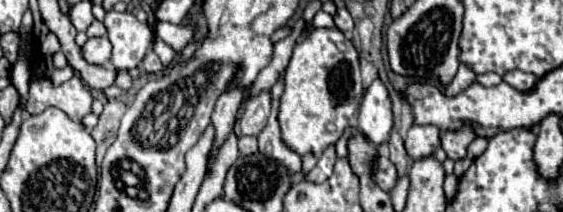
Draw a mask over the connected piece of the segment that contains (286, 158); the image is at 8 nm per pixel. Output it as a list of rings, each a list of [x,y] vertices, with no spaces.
[[[283,76],[279,78],[279,82],[273,86],[271,96],[273,96],[273,108],[271,108],[271,116],[269,122],[265,126],[265,130],[257,136],[259,140],[259,152],[277,160],[279,164],[287,166],[287,170],[291,174],[297,174],[301,170],[301,156],[295,154],[293,150],[289,150],[283,140],[281,140],[281,130],[277,124],[277,106],[279,106],[279,98],[283,94]]]

